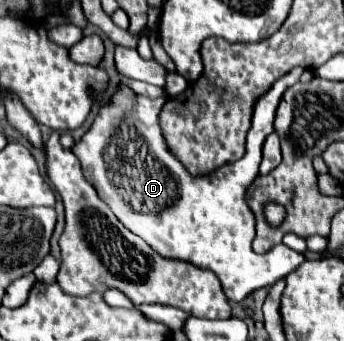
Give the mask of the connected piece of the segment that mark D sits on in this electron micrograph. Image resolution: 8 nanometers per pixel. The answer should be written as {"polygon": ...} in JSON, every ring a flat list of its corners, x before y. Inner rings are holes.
{"polygon":[[293,68,287,76,281,76,267,94,255,100,245,156,211,174,189,176,187,168,163,140,159,112,167,102,167,96,151,100,131,92,127,86,119,86,113,100,99,110,91,130,73,146,73,154,79,158,85,178,93,184,99,198,127,230,143,238,161,256,211,270,221,280,227,300,241,302,251,292,273,286,305,262,303,254,285,244,277,244,263,256,255,254,251,248,255,218,245,202,245,192,259,174,261,146,275,130,273,118,279,100,289,86,299,82,303,72,305,68],[111,146,113,152,109,152]]}

